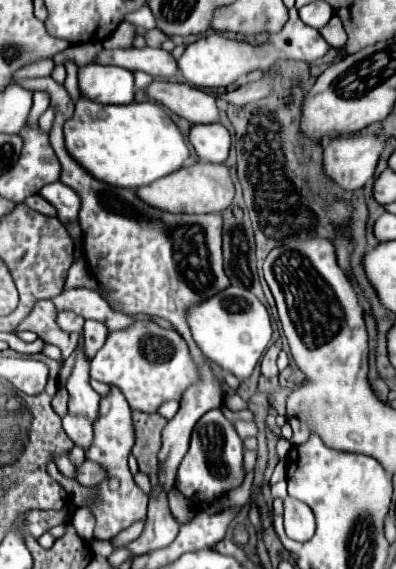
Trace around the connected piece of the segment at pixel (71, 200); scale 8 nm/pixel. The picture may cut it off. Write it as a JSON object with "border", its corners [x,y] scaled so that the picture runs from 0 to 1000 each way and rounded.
{"border":[[[131,320],[131,323],[111,327],[111,334],[101,334],[101,341],[146,369],[146,383],[157,390],[192,387],[197,369],[202,369],[202,348],[192,344],[192,337],[182,330],[162,327],[157,320]]]}

